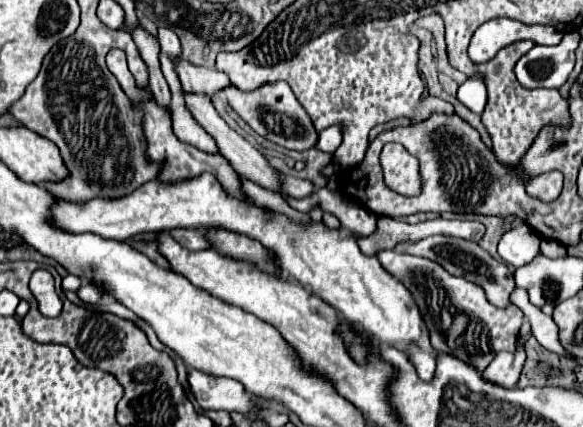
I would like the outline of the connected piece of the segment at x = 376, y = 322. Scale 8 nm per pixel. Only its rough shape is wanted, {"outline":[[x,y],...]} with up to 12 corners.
{"outline":[[214,175],[118,199],[56,197],[50,223],[128,241],[224,227],[274,251],[422,381],[438,357],[412,295],[348,231],[232,199]]}

